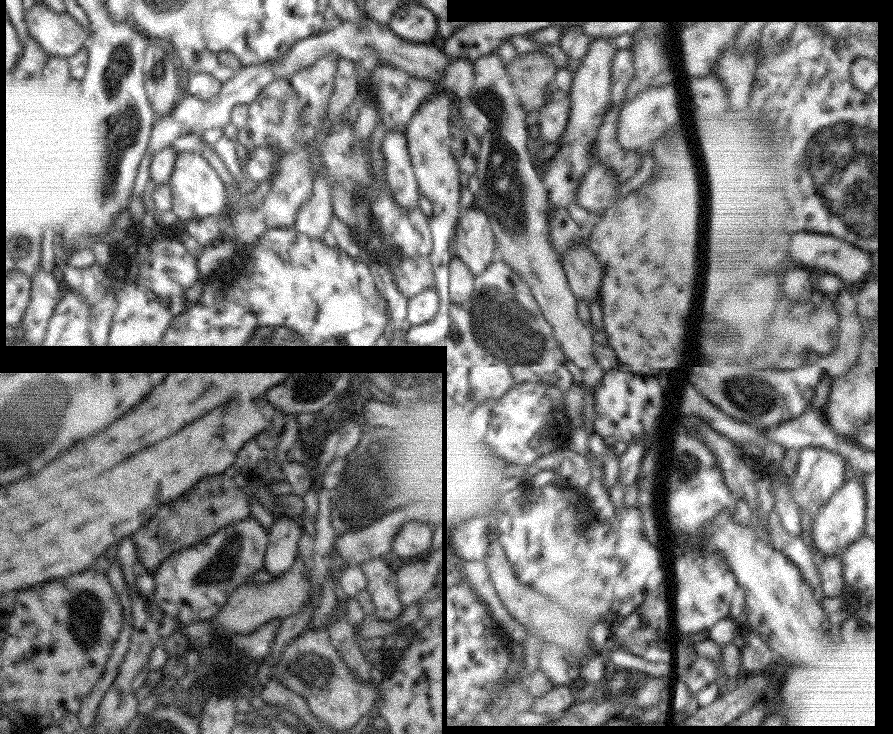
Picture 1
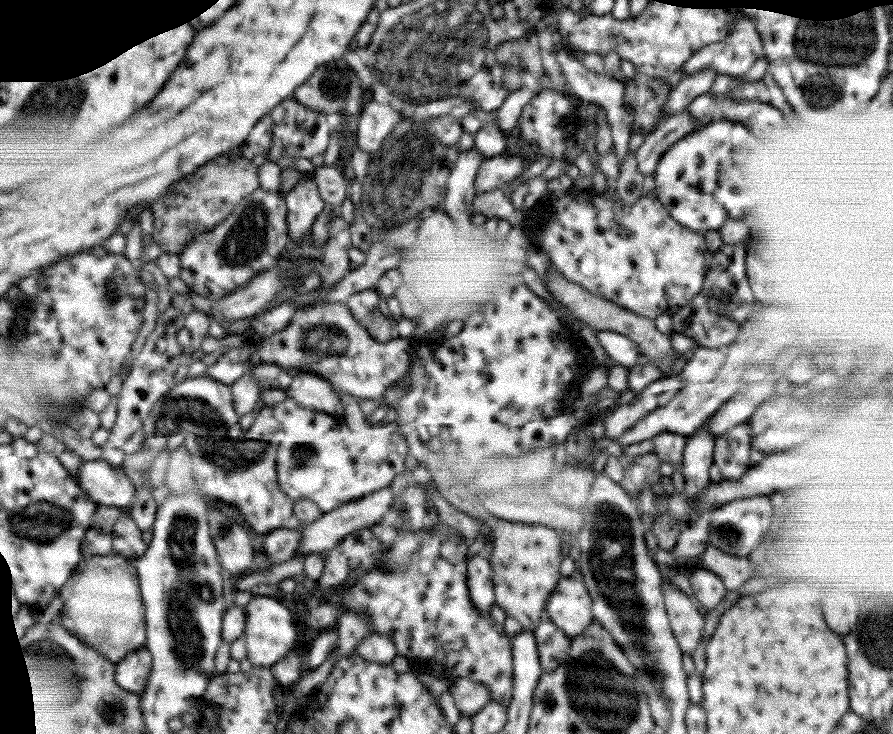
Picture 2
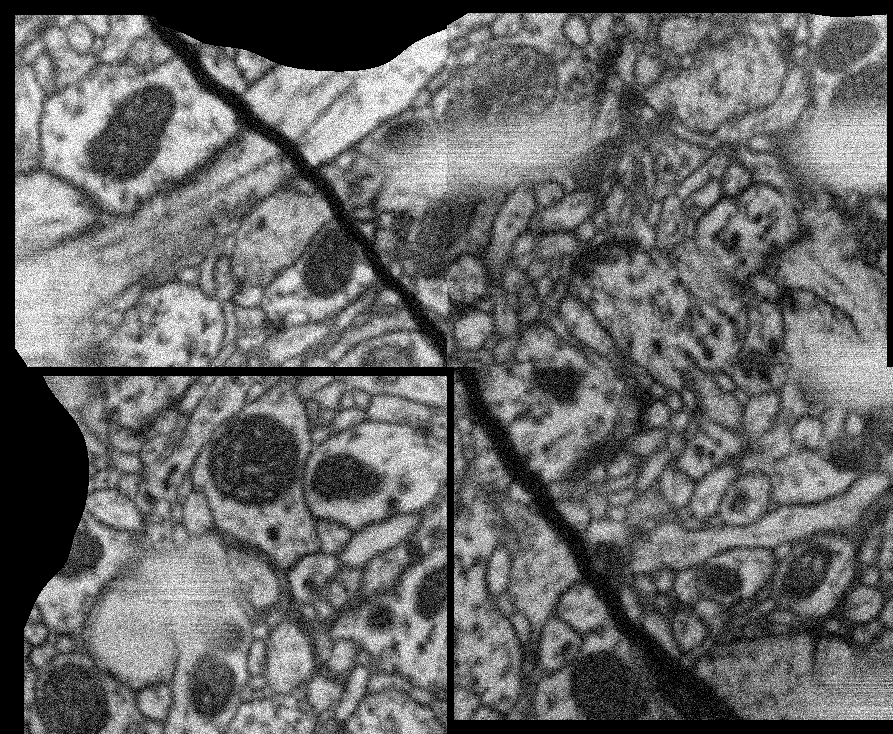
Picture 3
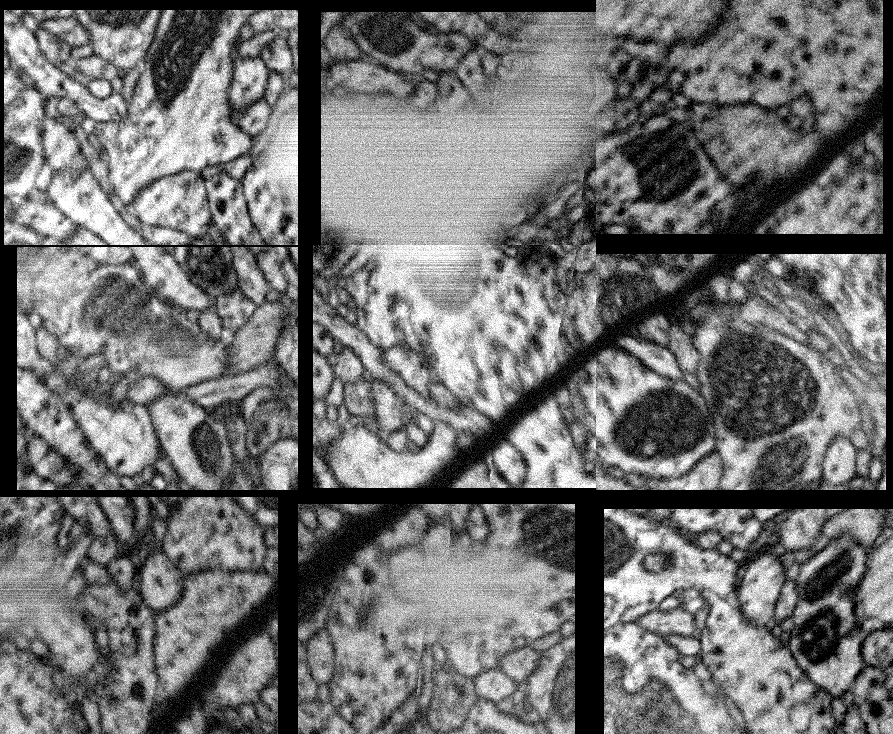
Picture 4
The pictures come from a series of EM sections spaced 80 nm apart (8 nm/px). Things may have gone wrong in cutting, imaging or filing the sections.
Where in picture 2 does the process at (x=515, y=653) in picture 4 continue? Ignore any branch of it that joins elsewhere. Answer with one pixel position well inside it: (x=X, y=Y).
(x=471, y=696)

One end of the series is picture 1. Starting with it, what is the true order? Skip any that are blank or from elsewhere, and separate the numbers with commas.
1, 2, 3, 4

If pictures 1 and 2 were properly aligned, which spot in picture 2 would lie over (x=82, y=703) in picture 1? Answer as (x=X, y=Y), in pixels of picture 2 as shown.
(x=111, y=383)

